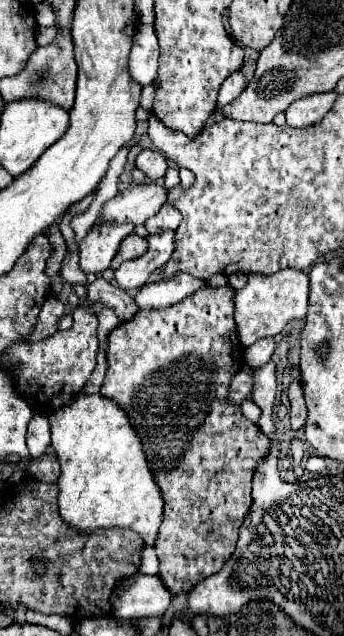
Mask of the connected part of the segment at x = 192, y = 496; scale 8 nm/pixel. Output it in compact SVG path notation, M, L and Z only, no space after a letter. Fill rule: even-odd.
M204 286L198 292L194 292L192 296L184 298L182 302L178 302L170 308L140 310L132 320L122 322L120 326L116 326L108 336L108 364L110 366L108 366L104 384L100 388L100 394L114 400L126 412L130 424L134 426L134 430L136 430L136 434L142 442L142 450L146 454L146 460L148 460L148 466L154 474L154 480L160 486L160 492L162 492L162 498L164 498L164 520L162 520L162 526L158 530L154 550L156 550L158 560L160 560L160 578L172 594L186 592L196 582L220 572L224 562L232 556L232 552L236 548L236 542L238 542L238 528L242 526L244 516L246 516L246 512L250 510L250 504L252 504L252 494L250 492L252 492L252 478L254 478L256 466L270 452L272 440L254 422L244 418L238 408L232 408L230 402L226 400L232 376L238 370L242 370L242 354L244 354L242 350L244 350L244 346L238 340L238 332L236 332L236 324L234 324L234 290L230 286L220 286L220 288Z

